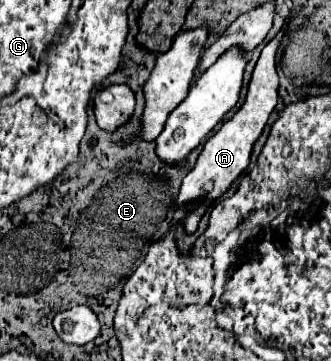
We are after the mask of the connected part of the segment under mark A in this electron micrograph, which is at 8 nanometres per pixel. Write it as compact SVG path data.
M288 22L282 26L282 30L264 46L260 58L258 58L258 64L252 72L252 80L250 80L250 86L248 86L248 94L246 94L246 100L242 104L242 108L232 116L232 120L224 122L222 128L204 144L204 150L202 154L198 156L196 160L196 166L186 174L184 182L182 182L182 188L180 188L180 194L178 194L178 204L184 204L184 202L190 202L190 200L196 200L200 196L206 196L206 204L202 204L200 208L194 208L192 214L188 214L188 218L184 220L184 226L186 226L186 232L194 232L198 228L198 222L202 218L202 214L206 212L206 206L218 198L220 194L224 194L232 182L248 168L248 162L250 162L250 152L252 152L252 144L260 138L268 118L270 118L270 112L274 110L276 102L278 102L278 70L276 70L276 52L278 52L278 46L282 42L282 38L286 36L286 30L288 30Z

